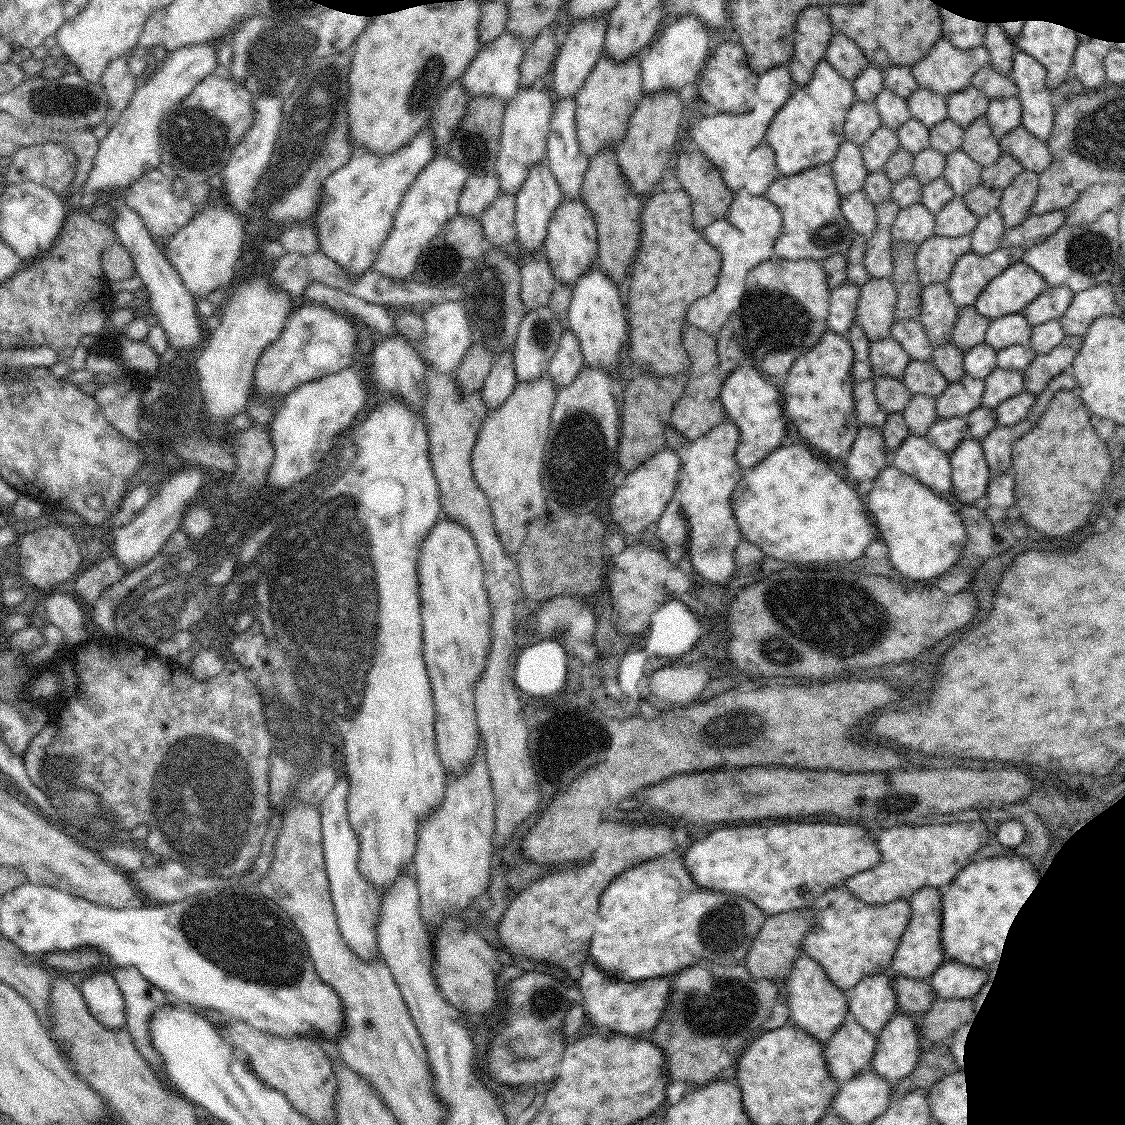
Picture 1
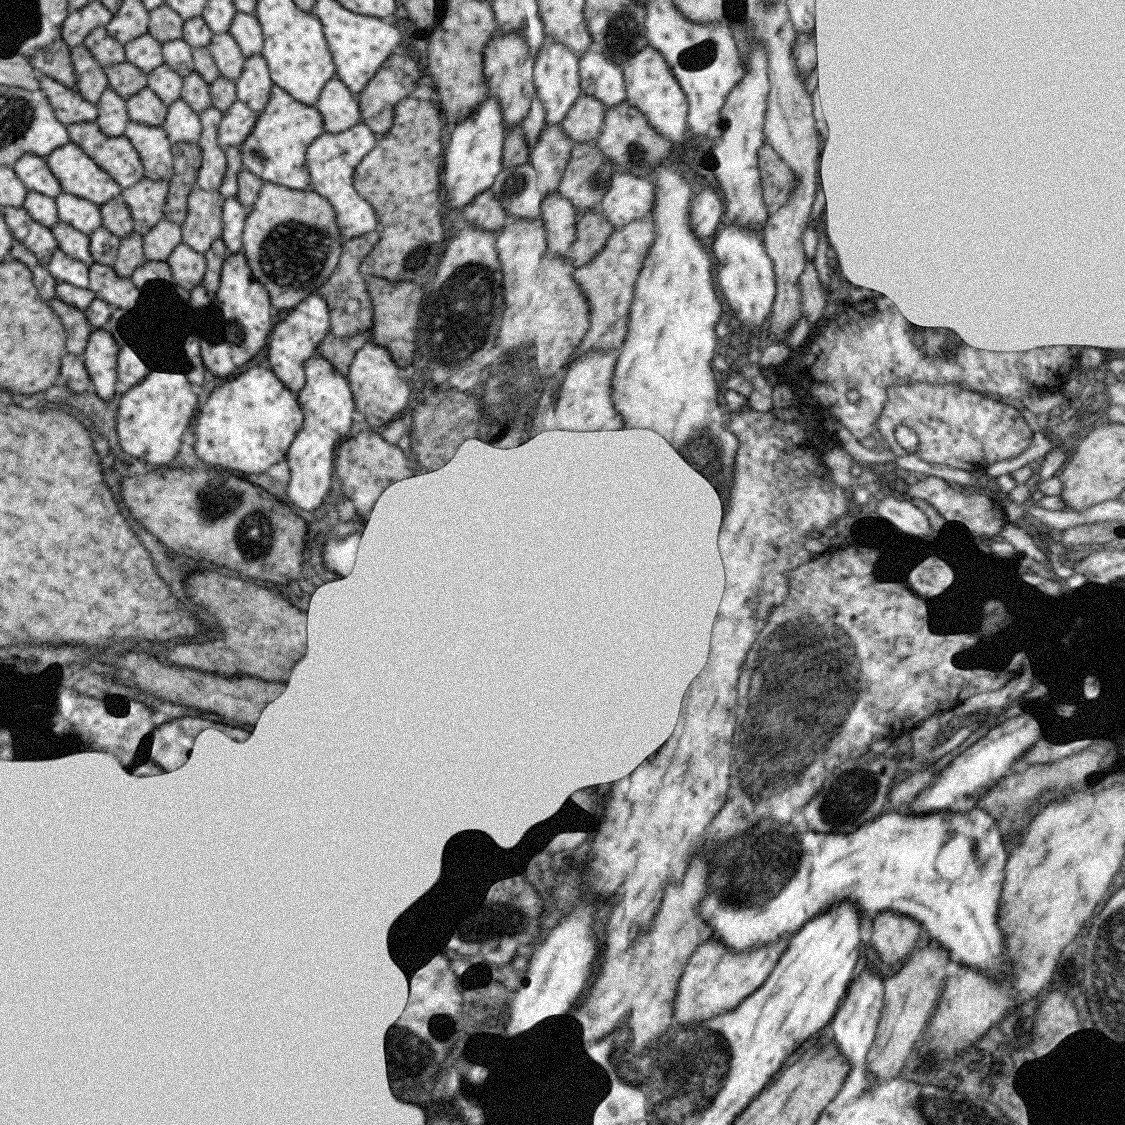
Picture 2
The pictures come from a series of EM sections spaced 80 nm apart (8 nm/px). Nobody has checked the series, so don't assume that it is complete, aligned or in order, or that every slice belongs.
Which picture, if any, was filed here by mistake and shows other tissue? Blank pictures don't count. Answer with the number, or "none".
none

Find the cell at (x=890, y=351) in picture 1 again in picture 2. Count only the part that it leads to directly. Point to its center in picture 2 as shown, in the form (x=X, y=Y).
(x=188, y=268)

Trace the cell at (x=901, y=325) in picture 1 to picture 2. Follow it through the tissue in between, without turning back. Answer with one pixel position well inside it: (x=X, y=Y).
(x=158, y=245)

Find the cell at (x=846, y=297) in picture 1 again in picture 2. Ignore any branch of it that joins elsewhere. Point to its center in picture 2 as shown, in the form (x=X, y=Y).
(x=234, y=215)

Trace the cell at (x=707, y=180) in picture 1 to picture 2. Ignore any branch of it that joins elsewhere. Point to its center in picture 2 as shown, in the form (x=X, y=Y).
(x=396, y=78)

